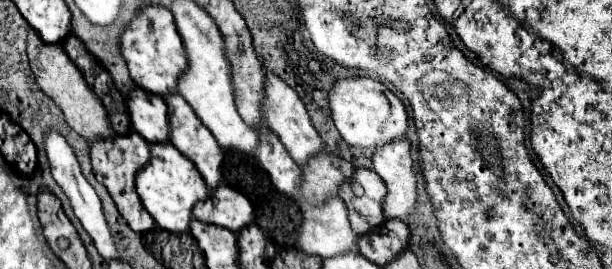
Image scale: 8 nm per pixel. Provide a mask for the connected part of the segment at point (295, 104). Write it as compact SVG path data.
M266 73L266 97L264 97L264 113L268 115L268 123L272 123L272 131L280 137L280 141L284 143L284 147L288 149L290 157L304 167L312 157L316 157L318 153L326 151L324 141L320 139L320 135L316 133L316 129L312 127L310 115L304 107L304 103L298 99L296 91L292 91L282 79L276 79L276 75Z

